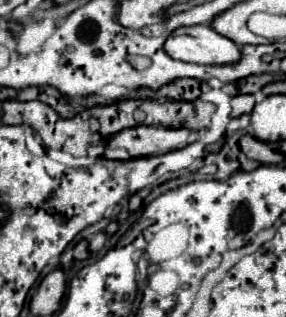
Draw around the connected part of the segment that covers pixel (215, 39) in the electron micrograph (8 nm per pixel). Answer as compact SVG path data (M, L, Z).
M208 24L176 28L168 36L164 52L170 58L194 64L232 64L240 58L238 46Z

